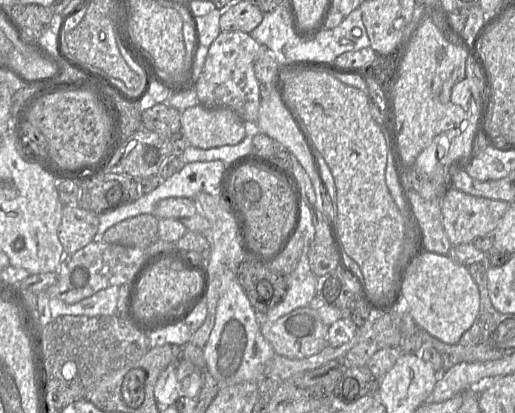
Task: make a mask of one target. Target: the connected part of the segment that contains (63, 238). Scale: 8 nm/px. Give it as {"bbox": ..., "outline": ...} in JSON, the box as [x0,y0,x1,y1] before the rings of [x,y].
{"bbox":[58,205,99,254],"outline":[[[64,205],[58,228],[59,241],[67,254],[73,254],[95,238],[99,215],[78,205]]]}

